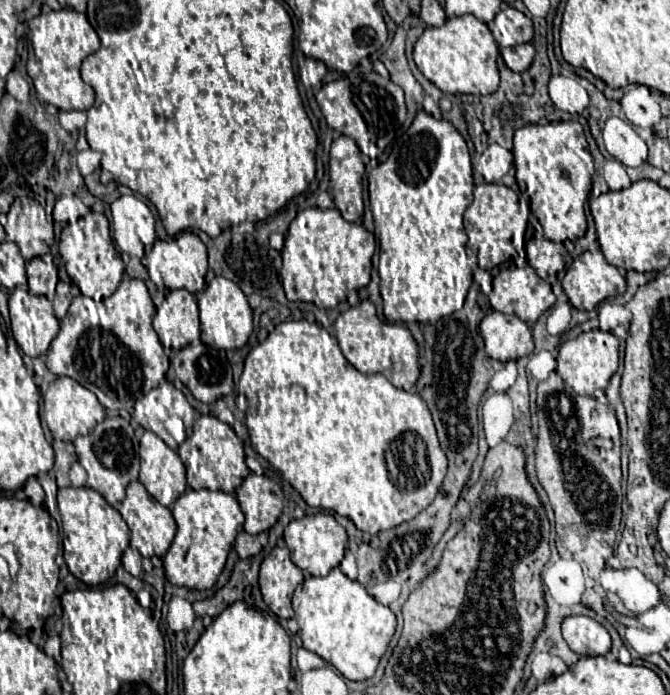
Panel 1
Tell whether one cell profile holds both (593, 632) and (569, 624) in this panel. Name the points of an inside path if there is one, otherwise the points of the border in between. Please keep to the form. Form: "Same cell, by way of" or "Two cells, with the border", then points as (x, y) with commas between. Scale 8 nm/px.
Same cell, by way of (591, 625)

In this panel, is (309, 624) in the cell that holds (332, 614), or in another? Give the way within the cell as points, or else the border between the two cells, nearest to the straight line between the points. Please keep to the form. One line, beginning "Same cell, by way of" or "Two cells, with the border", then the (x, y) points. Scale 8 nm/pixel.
Same cell, by way of (321, 622)

